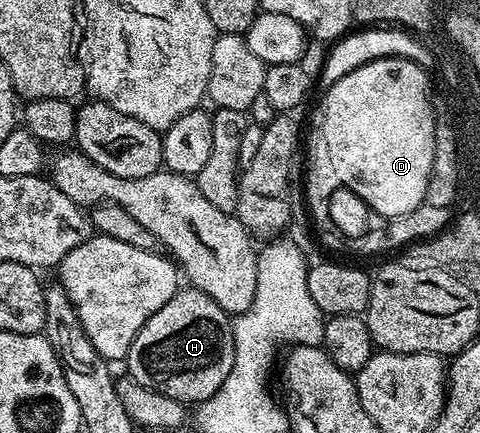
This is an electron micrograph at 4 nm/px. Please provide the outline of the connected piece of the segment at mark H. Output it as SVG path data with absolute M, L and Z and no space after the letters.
M183 286L133 338L125 357L126 375L149 390L157 390L157 394L180 400L184 406L197 406L221 390L221 382L233 370L234 357L232 317L204 292Z

